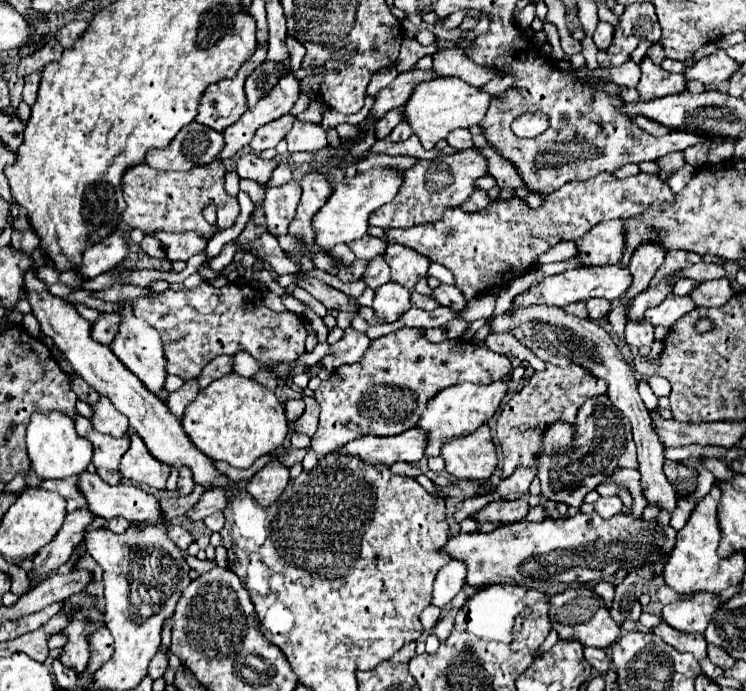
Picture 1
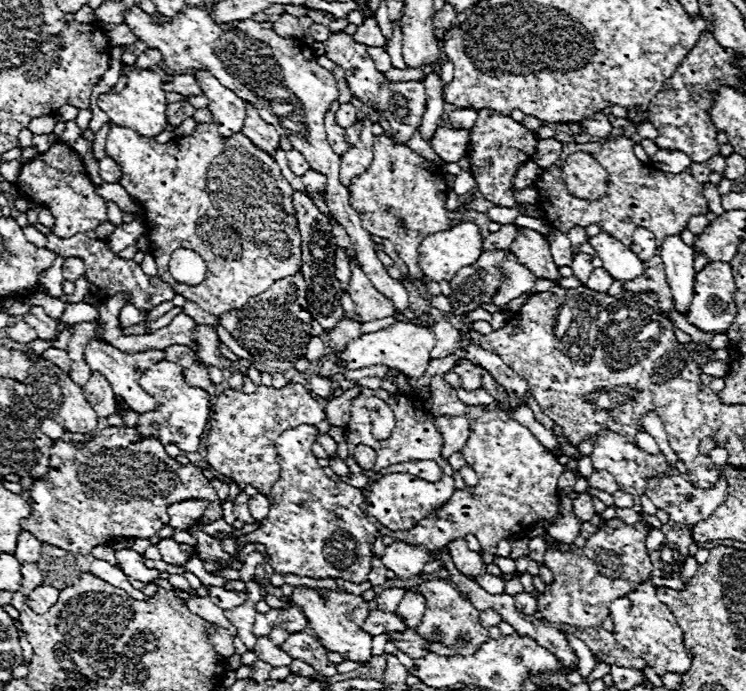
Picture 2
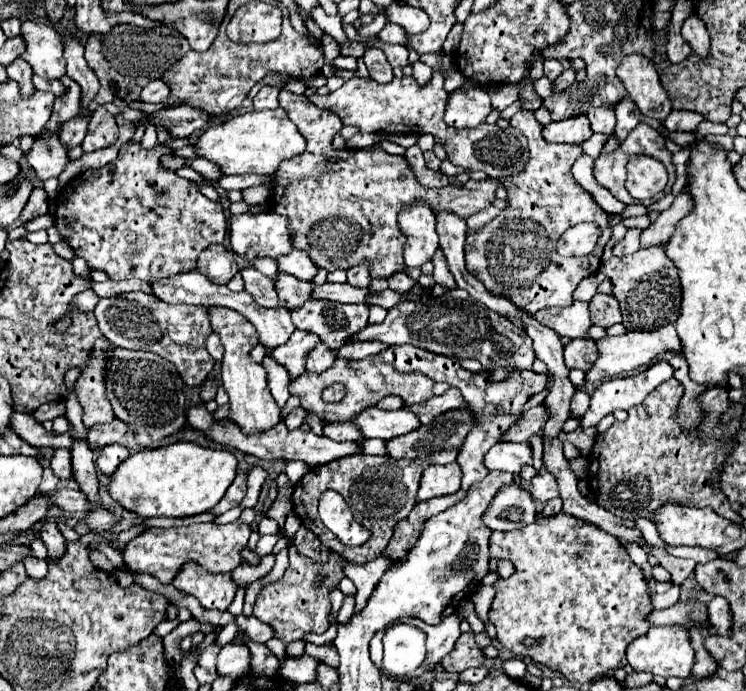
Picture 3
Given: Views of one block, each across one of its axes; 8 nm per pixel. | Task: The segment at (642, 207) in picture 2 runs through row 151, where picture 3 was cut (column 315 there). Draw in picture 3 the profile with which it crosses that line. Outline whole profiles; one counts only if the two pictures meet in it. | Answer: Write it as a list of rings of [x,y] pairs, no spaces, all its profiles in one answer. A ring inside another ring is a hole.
[[[294,546],[290,550],[290,564],[284,572],[284,576],[268,584],[260,590],[256,604],[254,604],[254,616],[262,622],[268,622],[276,630],[276,638],[282,642],[294,642],[302,640],[306,632],[316,632],[322,634],[328,630],[328,614],[330,614],[330,590],[338,586],[340,578],[344,576],[342,572],[342,558],[332,552],[330,562],[314,562],[312,558],[300,554]],[[318,577],[322,577],[321,583],[316,583]]]

